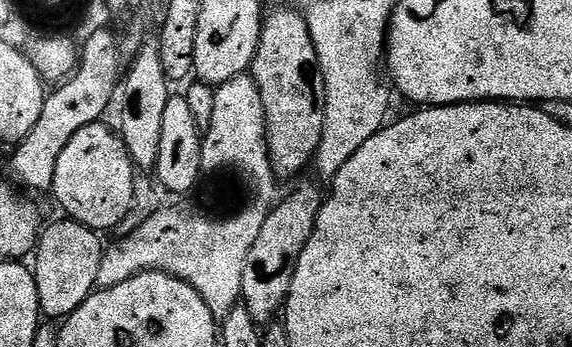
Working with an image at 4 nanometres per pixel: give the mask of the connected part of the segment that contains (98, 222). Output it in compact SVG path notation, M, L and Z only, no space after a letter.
M97 122L82 126L82 130L66 142L66 150L62 150L58 166L54 169L54 182L50 189L51 195L56 195L57 202L68 211L65 213L71 219L99 234L105 234L111 228L119 229L120 223L131 213L138 177L138 169L132 163L126 146L106 125Z

